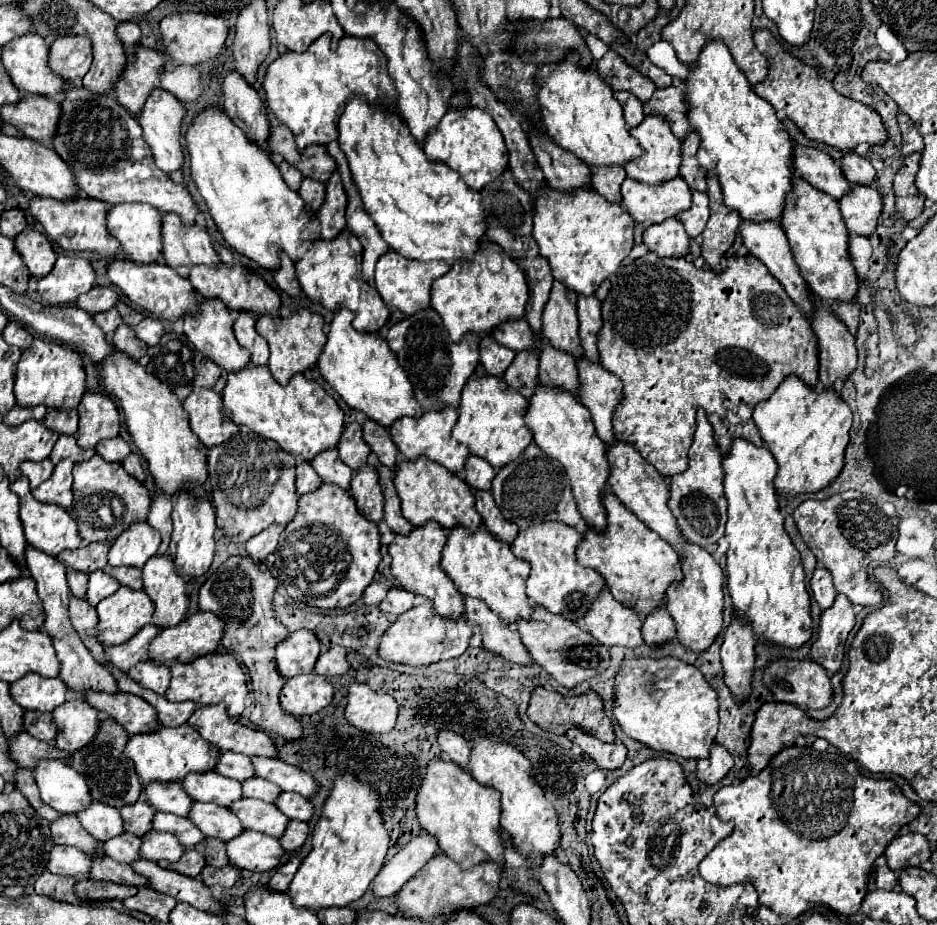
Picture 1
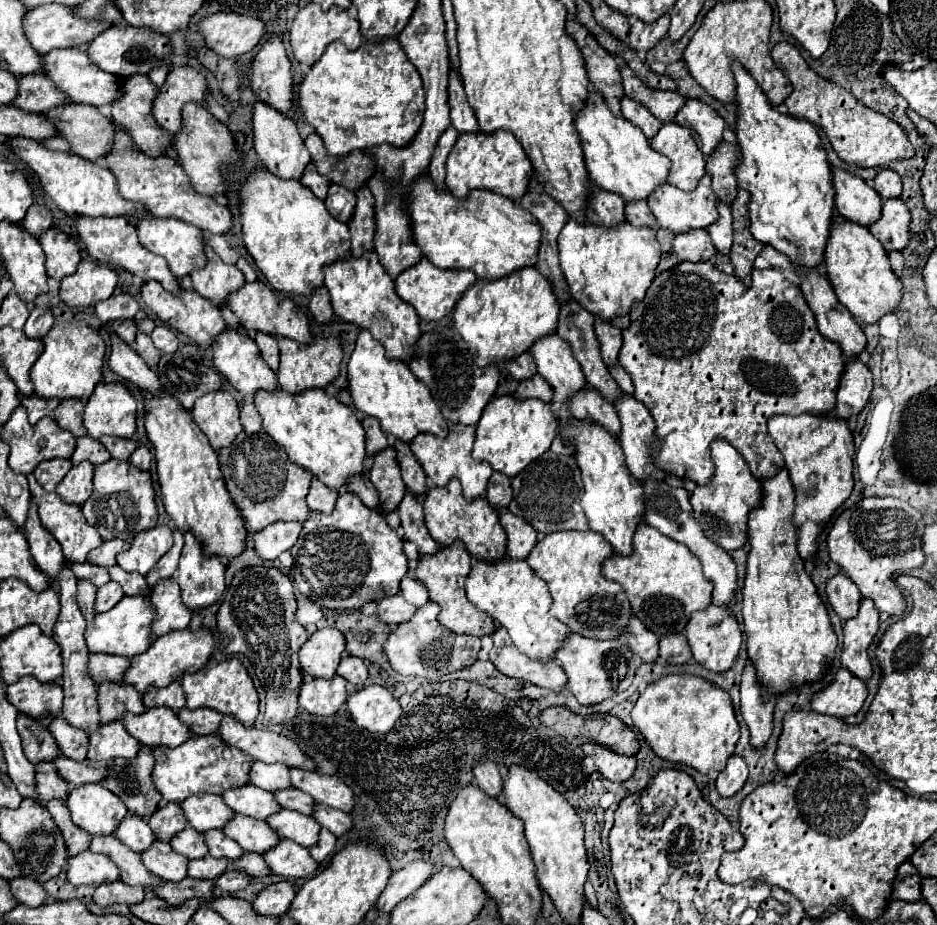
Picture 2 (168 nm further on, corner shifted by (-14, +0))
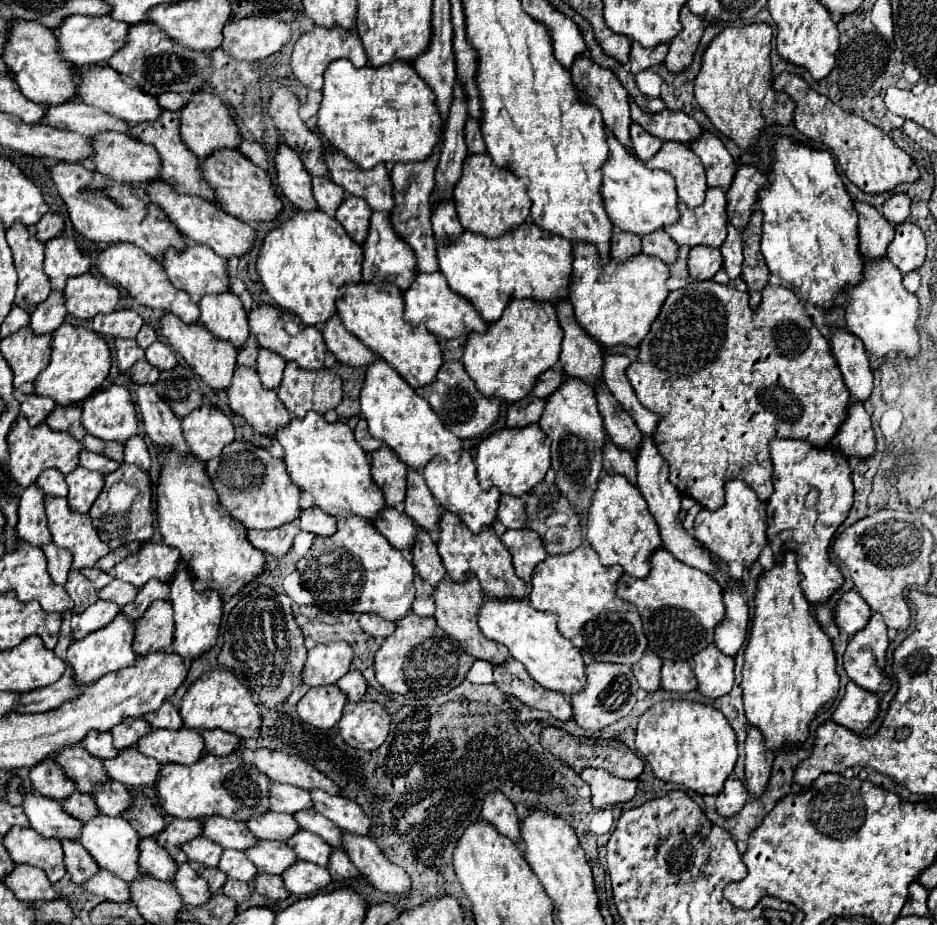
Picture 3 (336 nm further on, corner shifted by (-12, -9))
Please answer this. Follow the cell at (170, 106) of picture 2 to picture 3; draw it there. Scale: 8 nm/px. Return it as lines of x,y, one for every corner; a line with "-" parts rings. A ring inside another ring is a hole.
200,91
192,95
192,101
188,101
188,105
180,111
180,117
182,117
182,125
180,125
182,139
188,145
188,149
198,155
200,161
208,159
218,149
238,149
242,143
238,125
234,123
228,107
214,93

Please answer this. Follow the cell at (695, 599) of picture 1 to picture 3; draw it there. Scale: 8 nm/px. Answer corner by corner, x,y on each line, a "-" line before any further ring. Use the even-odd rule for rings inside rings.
714,645
706,647
694,659
694,673
698,679
698,691
708,699
718,699
732,691
734,659
720,655

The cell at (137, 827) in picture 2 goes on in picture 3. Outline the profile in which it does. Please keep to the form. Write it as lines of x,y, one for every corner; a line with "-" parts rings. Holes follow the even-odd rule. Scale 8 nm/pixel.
142,839
140,841
140,869
152,875
154,879
172,881
178,871
178,865
168,855
168,851
164,851
164,847
160,847
154,839

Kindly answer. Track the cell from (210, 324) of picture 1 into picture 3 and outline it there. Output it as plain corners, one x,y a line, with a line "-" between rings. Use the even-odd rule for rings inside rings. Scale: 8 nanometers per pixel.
236,367
232,385
228,387
228,399
232,411
242,415
258,435
276,437
276,431
292,421
276,391
264,389
258,373
250,367

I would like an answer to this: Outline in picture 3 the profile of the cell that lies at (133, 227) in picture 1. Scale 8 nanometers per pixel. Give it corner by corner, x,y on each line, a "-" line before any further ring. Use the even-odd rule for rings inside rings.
204,245
188,247
182,253
166,251
162,265
170,281
188,295
204,297
230,291
226,261

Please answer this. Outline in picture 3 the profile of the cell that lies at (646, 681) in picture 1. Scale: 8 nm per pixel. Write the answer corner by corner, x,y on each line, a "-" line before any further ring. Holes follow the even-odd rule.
684,699
656,703
638,721
636,749
646,757
654,775
662,781
684,785
700,795
718,795
724,787
716,797
716,811
726,819
734,817
748,799
744,783
734,777
728,779
738,759
736,735
724,715
710,705

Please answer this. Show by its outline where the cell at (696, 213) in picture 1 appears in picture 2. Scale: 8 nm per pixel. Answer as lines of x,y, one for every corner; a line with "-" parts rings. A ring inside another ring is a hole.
718,202
718,220
712,222
706,228
710,240
714,242
716,250
722,254
728,254
730,246
732,246
732,214
730,214
730,206
724,202

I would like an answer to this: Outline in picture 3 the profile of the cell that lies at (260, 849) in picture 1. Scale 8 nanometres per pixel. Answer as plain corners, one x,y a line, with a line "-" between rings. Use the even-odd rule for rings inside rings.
304,861
296,863
296,867
290,867
282,879
286,889
294,895
314,895
332,883
332,877
324,867
316,867
314,863

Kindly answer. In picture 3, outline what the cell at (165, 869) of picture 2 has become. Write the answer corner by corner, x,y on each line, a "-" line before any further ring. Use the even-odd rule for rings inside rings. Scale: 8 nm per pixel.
188,863
178,865
178,873
176,873
176,879
172,881
172,885
180,891
184,903
190,907
206,905
212,899
208,881
204,877
200,877

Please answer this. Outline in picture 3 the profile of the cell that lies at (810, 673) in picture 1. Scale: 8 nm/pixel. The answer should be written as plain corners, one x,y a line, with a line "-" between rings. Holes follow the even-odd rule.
850,681
846,685
846,693
844,693
840,705
836,707
832,719
836,723
848,727
850,731
862,733
878,717
878,711
880,711
878,693
866,691

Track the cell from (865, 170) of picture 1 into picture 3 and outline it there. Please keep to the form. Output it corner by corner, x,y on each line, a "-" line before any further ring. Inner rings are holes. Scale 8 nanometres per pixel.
904,193
892,195
884,205
882,205
882,215
892,223
900,225
910,217
910,197

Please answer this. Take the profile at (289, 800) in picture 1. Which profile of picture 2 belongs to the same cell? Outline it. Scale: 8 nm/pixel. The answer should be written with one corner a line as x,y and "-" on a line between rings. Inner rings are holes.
314,804
312,818
314,818
320,826
332,830
332,834
336,834
336,836
342,836
346,830
352,828
352,818
350,818
348,812
342,812
342,810
324,806
324,804

